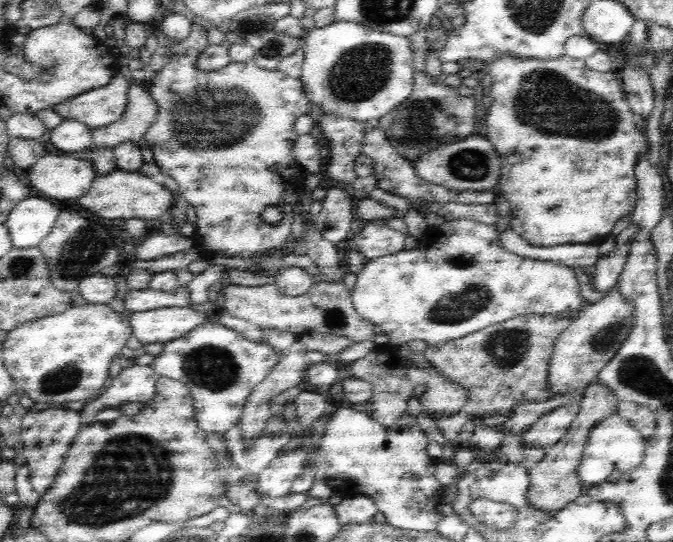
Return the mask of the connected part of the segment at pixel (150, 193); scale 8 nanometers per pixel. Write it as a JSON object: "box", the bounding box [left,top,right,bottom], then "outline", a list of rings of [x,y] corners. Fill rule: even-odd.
{"box":[78,168,176,219],"outline":[[[116,168],[106,177],[98,177],[88,195],[78,199],[78,204],[97,213],[100,217],[114,218],[141,218],[164,219],[164,214],[172,212],[172,206],[176,204],[176,196],[166,186],[154,182],[147,174],[141,171],[134,174]]]}

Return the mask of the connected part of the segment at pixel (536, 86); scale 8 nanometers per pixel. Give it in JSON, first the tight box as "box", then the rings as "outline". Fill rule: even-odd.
{"box":[482,53,648,249],"outline":[[[496,53],[483,63],[482,75],[488,75],[492,82],[489,86],[492,103],[488,107],[484,137],[503,159],[497,197],[510,205],[508,228],[536,249],[604,242],[612,235],[614,224],[633,211],[636,200],[634,165],[648,148],[648,140],[640,135],[638,119],[613,71],[588,70],[584,61],[564,54],[538,59]]]}

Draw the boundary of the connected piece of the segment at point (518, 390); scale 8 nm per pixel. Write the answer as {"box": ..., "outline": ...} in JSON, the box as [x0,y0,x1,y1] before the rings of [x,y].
{"box":[422,313,571,442],"outline":[[[528,313],[510,320],[505,320],[502,324],[494,324],[484,328],[482,332],[474,332],[472,336],[464,336],[464,338],[449,340],[442,343],[442,346],[428,347],[422,354],[428,360],[432,367],[440,368],[442,373],[456,381],[468,391],[469,400],[466,408],[460,410],[460,414],[448,418],[446,422],[440,424],[440,432],[444,434],[444,438],[448,442],[454,442],[460,436],[460,430],[464,428],[466,422],[470,422],[472,418],[480,418],[480,416],[504,416],[510,418],[512,416],[512,408],[516,408],[518,404],[528,403],[530,400],[538,400],[543,402],[551,399],[549,390],[547,389],[547,372],[549,362],[553,353],[556,339],[560,333],[568,326],[571,317],[559,318],[555,314],[536,314]]]}

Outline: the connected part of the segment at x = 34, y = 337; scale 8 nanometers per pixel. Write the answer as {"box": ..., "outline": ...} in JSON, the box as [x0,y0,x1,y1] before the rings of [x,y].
{"box":[1,301,132,403],"outline":[[[84,301],[83,304],[73,304],[64,312],[21,324],[9,332],[1,345],[5,367],[14,379],[16,388],[20,388],[19,396],[28,396],[34,403],[84,403],[96,400],[108,378],[112,362],[122,357],[122,350],[128,346],[128,340],[132,336],[132,314],[128,309],[119,312],[107,304]]]}

